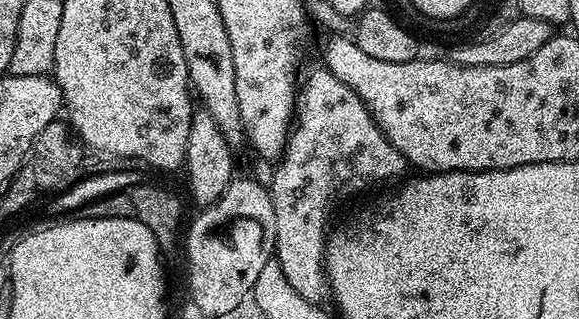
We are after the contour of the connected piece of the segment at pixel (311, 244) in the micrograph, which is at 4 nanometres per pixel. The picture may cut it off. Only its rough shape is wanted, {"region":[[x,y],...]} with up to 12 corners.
{"region":[[331,70],[302,79],[269,181],[274,259],[329,298],[338,202],[409,164]]}

